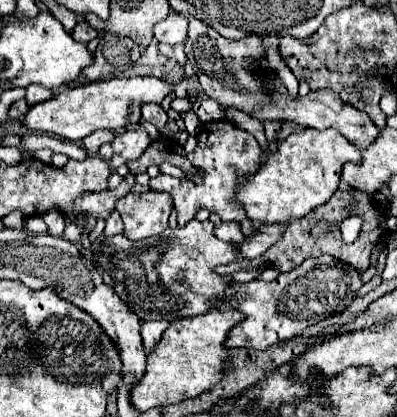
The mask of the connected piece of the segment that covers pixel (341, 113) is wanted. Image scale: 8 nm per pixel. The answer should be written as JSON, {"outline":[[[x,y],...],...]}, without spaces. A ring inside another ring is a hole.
{"outline":[[[188,18],[188,22],[190,22],[188,38],[184,44],[186,58],[194,74],[198,76],[202,90],[210,98],[214,98],[220,106],[240,110],[262,122],[264,120],[294,122],[316,130],[334,128],[360,150],[372,144],[372,140],[380,132],[380,128],[376,128],[364,112],[352,108],[350,104],[340,102],[340,98],[336,98],[332,90],[314,90],[304,98],[290,98],[286,86],[280,82],[276,74],[272,74],[270,80],[264,80],[264,70],[268,70],[268,64],[262,40],[258,36],[246,36],[242,40],[226,40],[216,30],[212,30],[210,26],[206,26],[196,18]]]}

